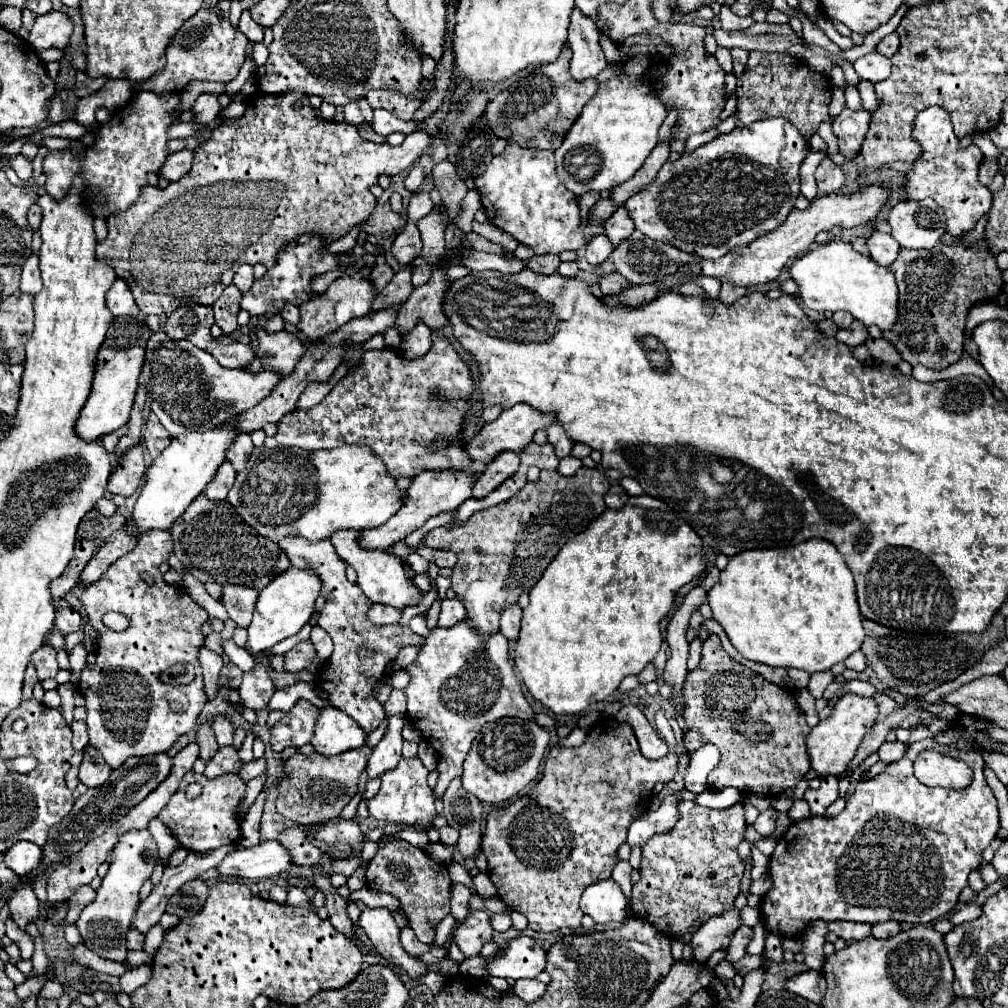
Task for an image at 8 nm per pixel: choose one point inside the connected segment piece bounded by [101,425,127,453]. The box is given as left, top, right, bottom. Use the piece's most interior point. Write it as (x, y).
(110, 440)

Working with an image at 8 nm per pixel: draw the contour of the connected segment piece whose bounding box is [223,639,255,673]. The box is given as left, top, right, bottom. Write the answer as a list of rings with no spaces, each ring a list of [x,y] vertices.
[[[231,639],[223,643],[223,651],[225,651],[225,655],[231,659],[231,663],[235,663],[241,671],[249,673],[249,671],[255,667],[255,659],[253,659],[245,649],[237,647]]]

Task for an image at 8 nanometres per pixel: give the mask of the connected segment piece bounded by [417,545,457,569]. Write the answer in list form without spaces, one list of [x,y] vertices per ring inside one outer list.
[[[421,545],[421,547],[417,547],[417,553],[421,555],[421,557],[427,557],[427,559],[433,559],[439,567],[455,567],[455,563],[457,563],[457,555],[453,553],[453,551],[437,551],[437,549],[429,549],[429,547],[425,547],[425,545]]]

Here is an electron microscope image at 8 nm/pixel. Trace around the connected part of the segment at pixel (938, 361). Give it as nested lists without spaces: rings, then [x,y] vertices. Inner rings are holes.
[[[979,241],[977,247],[961,247],[957,245],[945,245],[937,243],[933,251],[909,251],[901,249],[899,257],[895,263],[889,267],[895,273],[897,287],[899,287],[899,317],[897,323],[883,331],[883,337],[889,339],[901,357],[911,363],[911,365],[925,365],[929,369],[945,369],[951,363],[959,361],[961,349],[963,349],[963,339],[965,339],[965,319],[971,307],[979,303],[993,303],[997,295],[1003,293],[1003,279],[1001,279],[1001,269],[995,263],[995,257],[987,251],[985,243]]]

